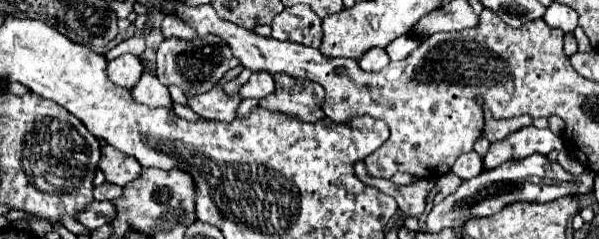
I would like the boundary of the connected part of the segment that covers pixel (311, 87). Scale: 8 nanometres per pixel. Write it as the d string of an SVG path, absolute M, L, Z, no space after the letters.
M275 75L275 91L259 101L259 107L281 111L301 121L313 123L323 119L323 87L313 81L299 81L289 75Z

